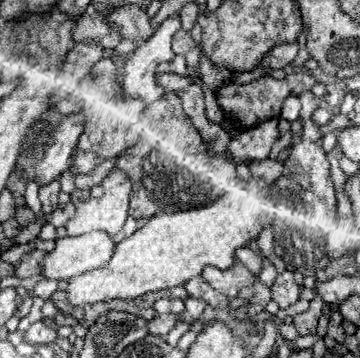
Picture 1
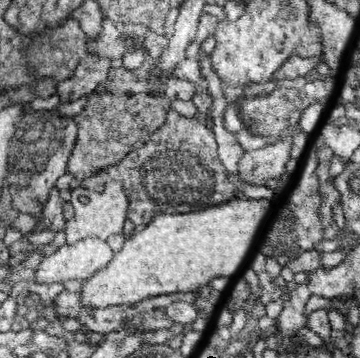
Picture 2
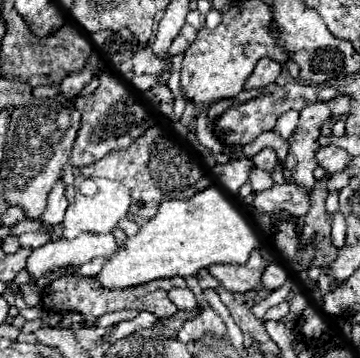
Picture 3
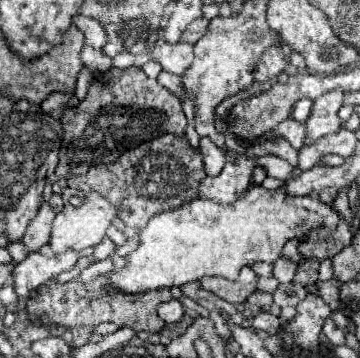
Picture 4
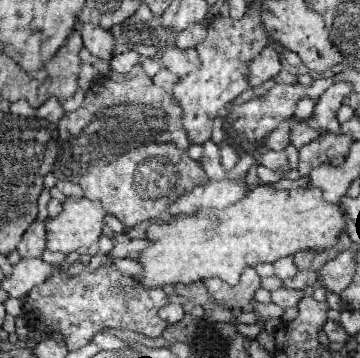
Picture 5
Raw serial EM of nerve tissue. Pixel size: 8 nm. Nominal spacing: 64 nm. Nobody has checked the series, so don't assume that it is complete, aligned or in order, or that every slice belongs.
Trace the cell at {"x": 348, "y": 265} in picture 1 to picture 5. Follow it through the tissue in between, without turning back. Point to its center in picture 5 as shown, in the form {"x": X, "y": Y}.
{"x": 300, "y": 282}

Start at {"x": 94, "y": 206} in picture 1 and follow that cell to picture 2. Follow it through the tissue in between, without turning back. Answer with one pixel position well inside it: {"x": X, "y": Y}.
{"x": 105, "y": 213}

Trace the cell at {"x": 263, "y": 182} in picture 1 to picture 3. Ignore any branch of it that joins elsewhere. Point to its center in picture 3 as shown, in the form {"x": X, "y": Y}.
{"x": 284, "y": 196}

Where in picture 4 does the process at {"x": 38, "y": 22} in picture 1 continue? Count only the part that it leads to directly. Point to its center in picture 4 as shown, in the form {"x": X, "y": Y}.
{"x": 56, "y": 73}

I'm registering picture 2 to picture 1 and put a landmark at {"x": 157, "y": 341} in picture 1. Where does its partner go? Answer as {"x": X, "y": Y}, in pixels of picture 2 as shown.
{"x": 167, "y": 345}

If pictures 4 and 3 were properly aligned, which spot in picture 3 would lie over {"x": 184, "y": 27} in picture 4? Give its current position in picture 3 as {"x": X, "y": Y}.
{"x": 174, "y": 36}

